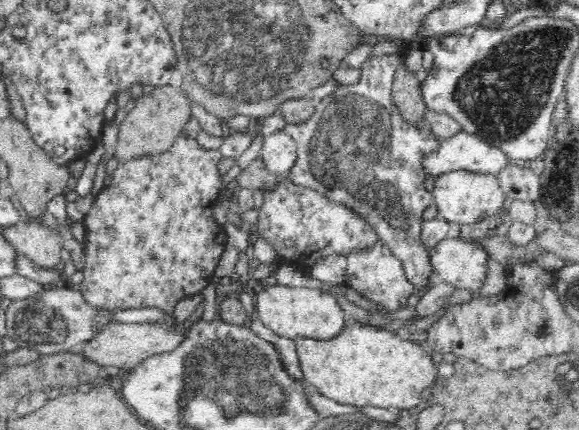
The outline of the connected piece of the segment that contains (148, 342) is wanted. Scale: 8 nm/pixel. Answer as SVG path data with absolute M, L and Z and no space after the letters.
M192 318L184 320L182 324L172 324L169 319L156 323L108 323L100 328L98 336L86 342L81 354L103 368L117 366L128 371L134 370L146 358L176 350L188 338L188 330L193 325L192 323Z

